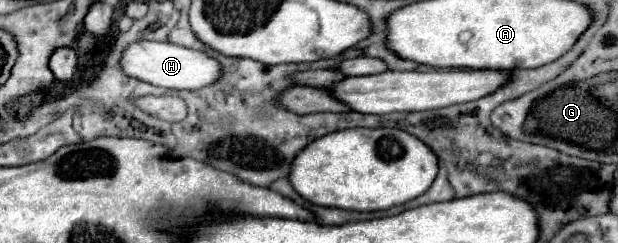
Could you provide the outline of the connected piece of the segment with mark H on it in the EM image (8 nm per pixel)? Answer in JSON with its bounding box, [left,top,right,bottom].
[122,42,220,90]

